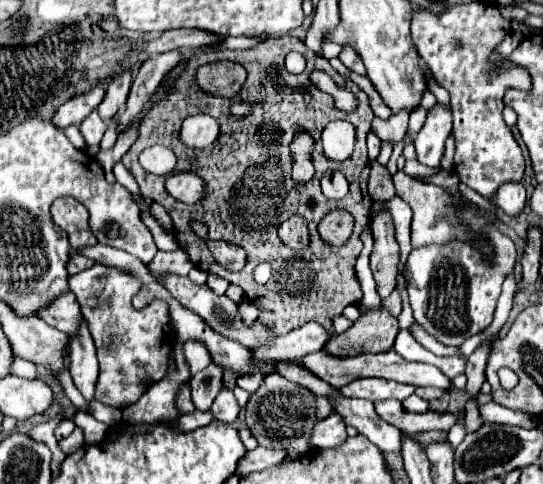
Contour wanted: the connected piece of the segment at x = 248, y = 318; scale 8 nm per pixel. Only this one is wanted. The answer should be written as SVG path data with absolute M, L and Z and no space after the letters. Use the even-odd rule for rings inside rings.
M243 301L243 303L239 303L239 315L241 315L241 319L243 319L243 323L245 325L253 325L255 323L255 319L257 319L257 315L259 315L259 311L257 311L257 307L255 305L251 305L249 301Z

